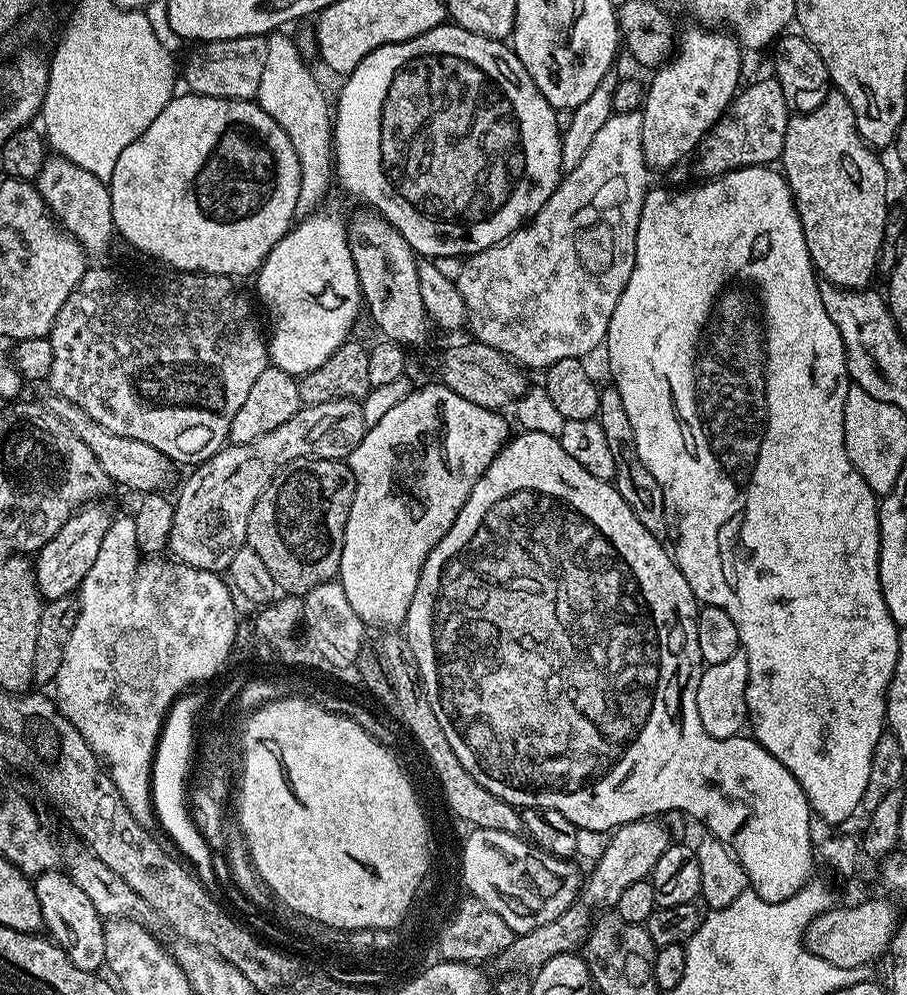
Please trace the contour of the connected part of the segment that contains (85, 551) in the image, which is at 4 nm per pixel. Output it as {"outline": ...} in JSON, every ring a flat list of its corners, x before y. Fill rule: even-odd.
{"outline":[[89,502,83,508,78,508,76,514,64,523,57,536,50,538,50,542,46,542,46,546,35,553,36,589,45,601,72,596,86,578,90,566,94,566,94,558,98,558,102,538,106,538,106,530,114,519,114,512,100,503,104,502]]}

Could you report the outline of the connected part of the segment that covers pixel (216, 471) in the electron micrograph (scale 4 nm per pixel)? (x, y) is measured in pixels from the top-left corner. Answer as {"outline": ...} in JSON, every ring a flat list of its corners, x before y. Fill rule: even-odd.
{"outline":[[321,400,314,404,301,407,299,412,294,414,294,418,290,418,290,422,282,422,282,426,278,426,278,430,270,430,270,434,262,434,262,438,254,438,254,442,246,442,245,444,229,443,227,446,215,452,210,459,203,461,191,469,192,472,188,476,188,481,184,484,184,489,180,492,180,497,175,497,176,513,174,514,174,526,170,530,170,538,168,539,167,551,179,563,188,565,189,568,197,568,198,570,206,570,207,572,227,573,230,566,230,558,234,558,234,554,238,554,238,550,245,547,248,543,248,523,250,522,250,514,254,502,258,502,258,498,266,490,266,486,270,486,270,482,281,468,287,464,293,464,296,460,343,460,347,461,348,456,354,450,354,446,358,446,358,442,362,442,366,431,366,425,363,420,363,410,361,401,358,400]]}

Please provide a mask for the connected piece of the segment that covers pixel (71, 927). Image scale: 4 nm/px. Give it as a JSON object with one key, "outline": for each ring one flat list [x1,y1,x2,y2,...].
{"outline":[[64,870,41,872,34,883,47,935,67,954,70,962,78,966,78,970,99,973,105,967,106,934,105,921,98,910,94,910,94,902,90,902,90,897,78,887,78,882,70,879]]}

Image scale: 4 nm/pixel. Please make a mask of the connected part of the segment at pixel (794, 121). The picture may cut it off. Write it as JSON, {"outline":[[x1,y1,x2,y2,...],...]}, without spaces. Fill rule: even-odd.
{"outline":[[829,91,826,102,822,102,822,106,818,106,816,110,793,115,786,126,786,142,784,143,784,149,780,155,779,163,782,165,784,179,788,181,792,196,796,199,796,209,802,222,802,234,806,234,806,250,810,250,810,258,817,273,827,283,838,286,839,288,867,289,871,285,868,283,871,282,872,275,877,275,880,254,886,244,888,222,890,219,890,213,888,213,888,172,884,169,883,162,876,156,879,155,873,149,869,148,858,134,858,126,856,125,854,110,850,106,850,102,846,102,846,98,838,91]]}

